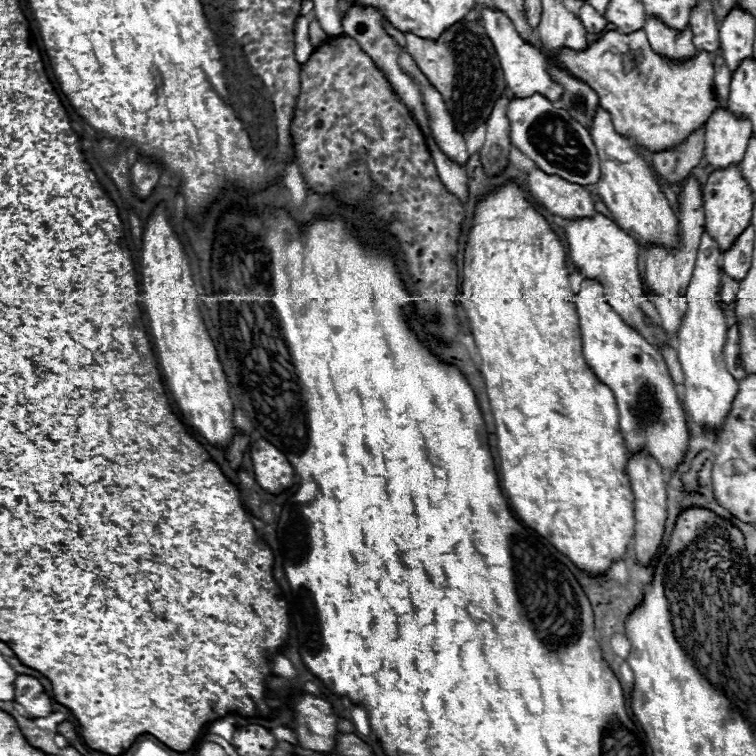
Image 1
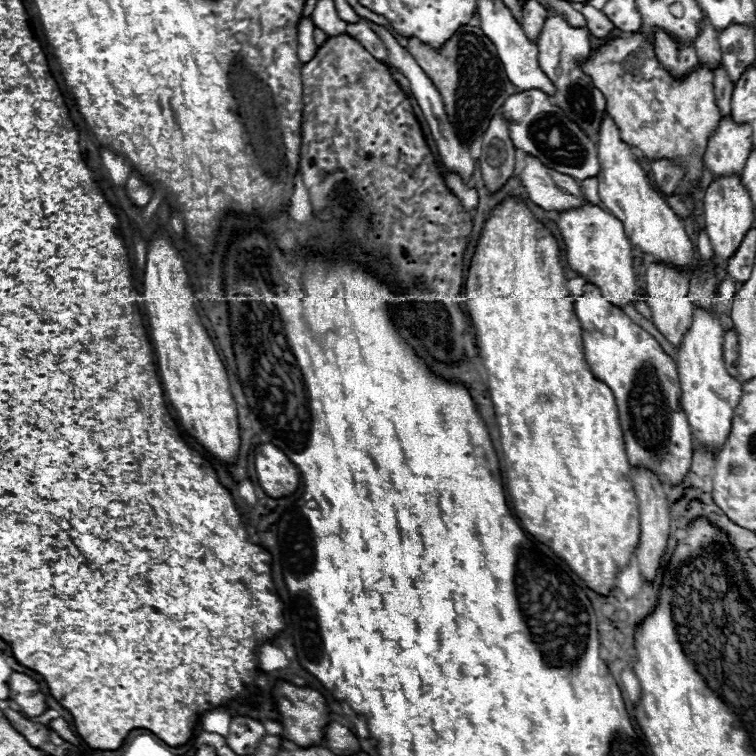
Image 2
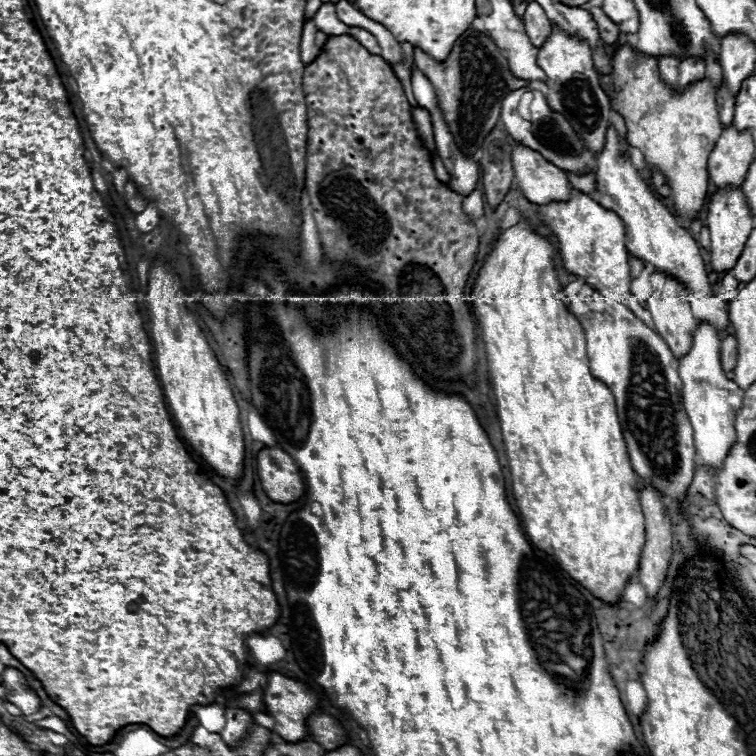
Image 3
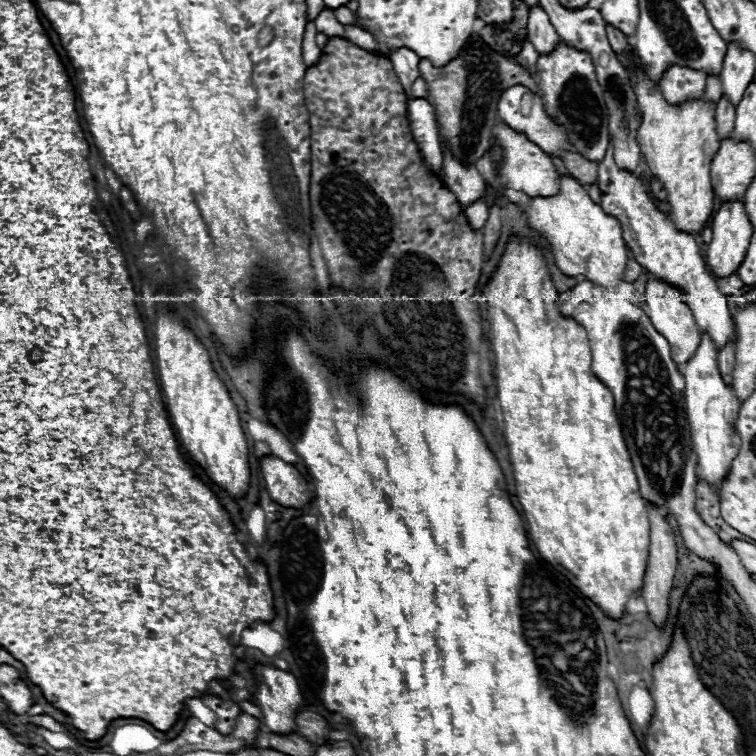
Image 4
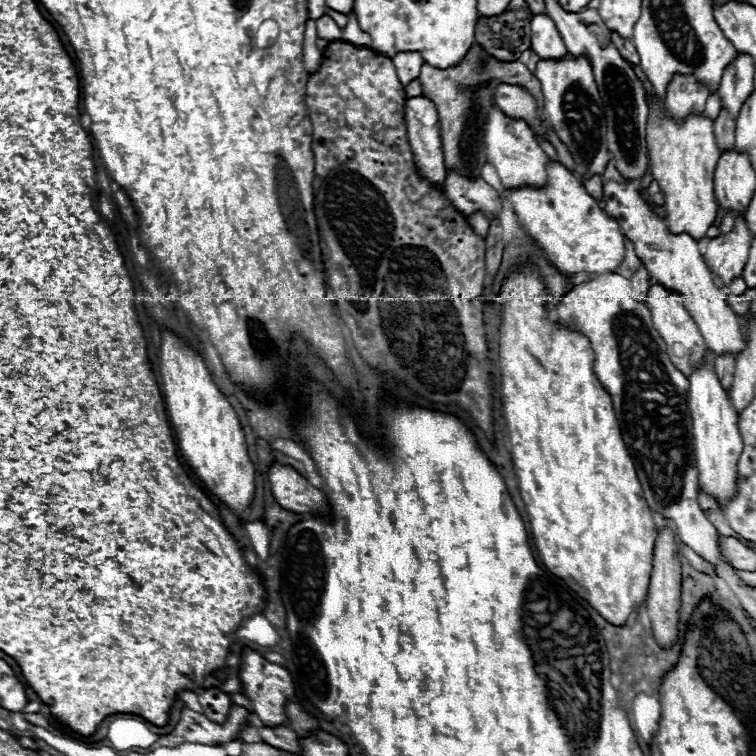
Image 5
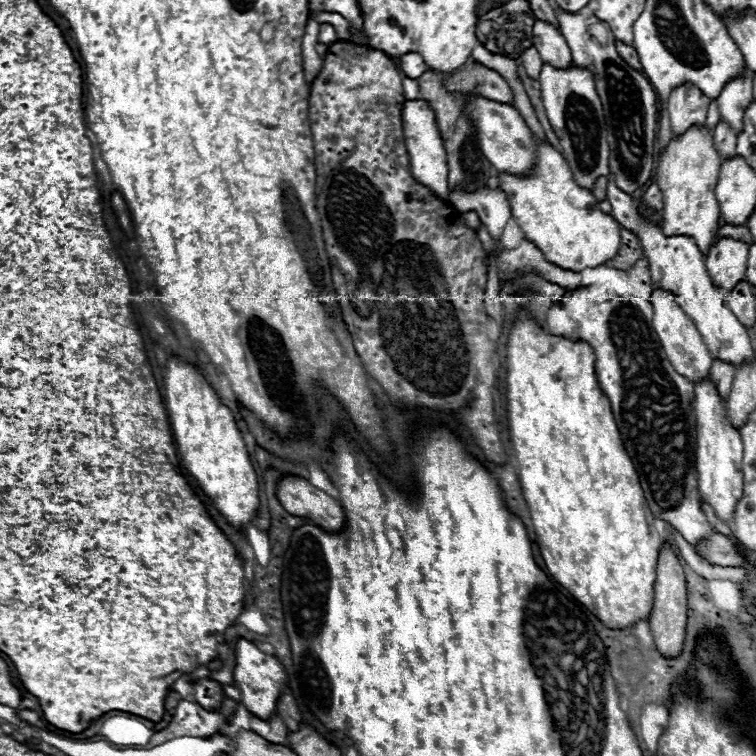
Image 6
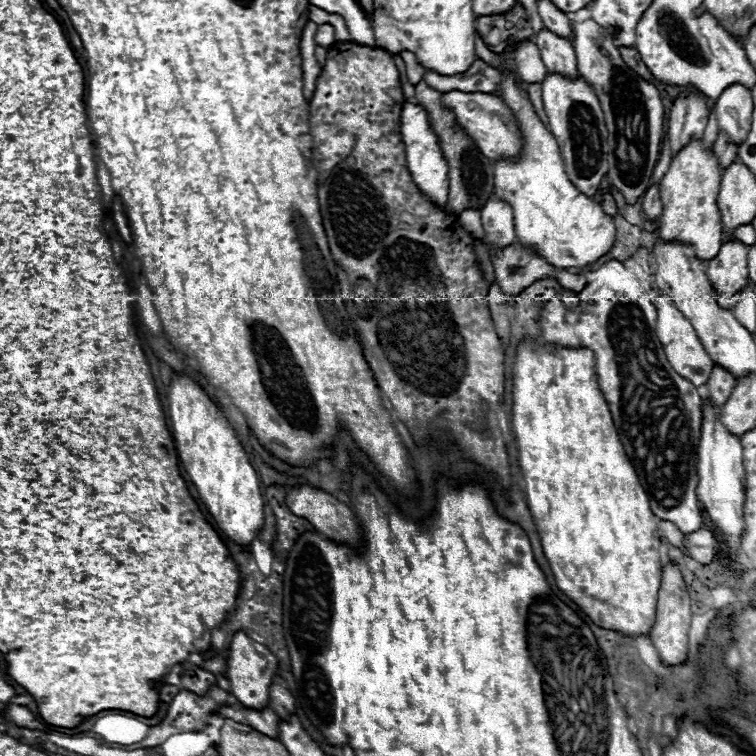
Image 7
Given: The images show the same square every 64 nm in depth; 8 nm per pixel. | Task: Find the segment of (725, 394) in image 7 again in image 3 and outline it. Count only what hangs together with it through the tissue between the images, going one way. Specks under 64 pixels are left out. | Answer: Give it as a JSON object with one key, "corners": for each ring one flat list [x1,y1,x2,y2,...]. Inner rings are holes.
{"corners":[[726,336,722,340,722,348,720,348,720,362,724,372,732,372,736,366,736,338,734,336]]}

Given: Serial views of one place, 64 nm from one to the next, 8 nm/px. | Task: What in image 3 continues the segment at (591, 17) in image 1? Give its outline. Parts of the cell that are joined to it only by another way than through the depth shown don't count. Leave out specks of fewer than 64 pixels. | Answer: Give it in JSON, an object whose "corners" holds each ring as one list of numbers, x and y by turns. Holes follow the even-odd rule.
{"corners":[[592,8,592,16,596,18,596,24,600,26,600,36,604,38,604,42,608,46,616,46,618,44,618,36,620,36,618,26,608,16,604,16,602,8]]}

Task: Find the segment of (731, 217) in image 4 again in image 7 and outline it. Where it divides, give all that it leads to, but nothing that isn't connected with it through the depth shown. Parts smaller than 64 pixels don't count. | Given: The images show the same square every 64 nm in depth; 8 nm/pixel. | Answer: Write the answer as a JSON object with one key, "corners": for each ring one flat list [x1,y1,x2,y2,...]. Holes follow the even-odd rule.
{"corners":[[740,242,722,244,718,256,706,264,706,276,712,284,712,290,718,298,718,304,726,310,732,310,736,296,748,286,748,268,746,268,748,250]]}

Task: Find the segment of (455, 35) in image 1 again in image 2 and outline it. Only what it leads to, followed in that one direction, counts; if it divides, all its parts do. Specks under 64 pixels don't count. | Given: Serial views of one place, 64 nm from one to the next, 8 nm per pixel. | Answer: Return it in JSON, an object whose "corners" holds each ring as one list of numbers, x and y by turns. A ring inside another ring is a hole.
{"corners":[[462,26,440,52,428,48,416,38,410,38,408,52,442,94,444,110,450,116,448,120,454,126,460,142,466,146,470,146,476,136,486,132,490,120,500,110,504,100,516,92,516,86,508,80,494,44,478,26]]}

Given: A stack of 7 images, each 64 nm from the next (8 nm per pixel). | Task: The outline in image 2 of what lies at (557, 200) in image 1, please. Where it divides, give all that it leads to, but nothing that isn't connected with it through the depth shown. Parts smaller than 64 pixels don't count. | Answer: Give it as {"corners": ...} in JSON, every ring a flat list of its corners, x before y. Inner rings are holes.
{"corners":[[524,156,524,170,520,172,520,182,526,188,528,198,546,210,570,210,580,206,586,198,580,192,578,182,572,176,560,174,544,166,536,156]]}

